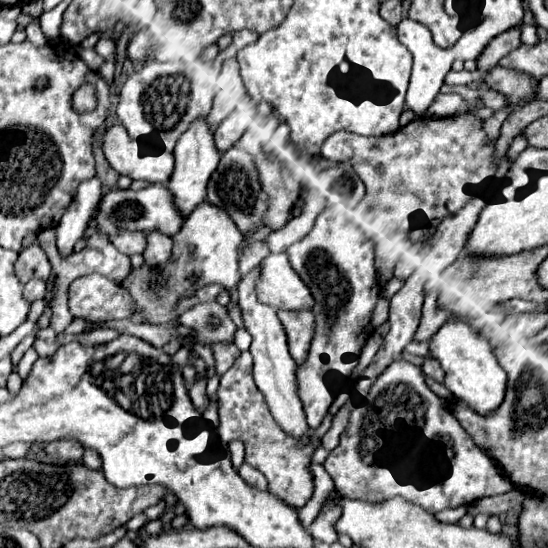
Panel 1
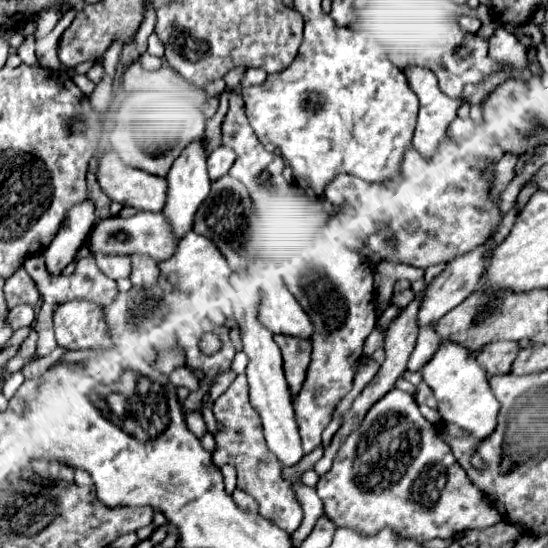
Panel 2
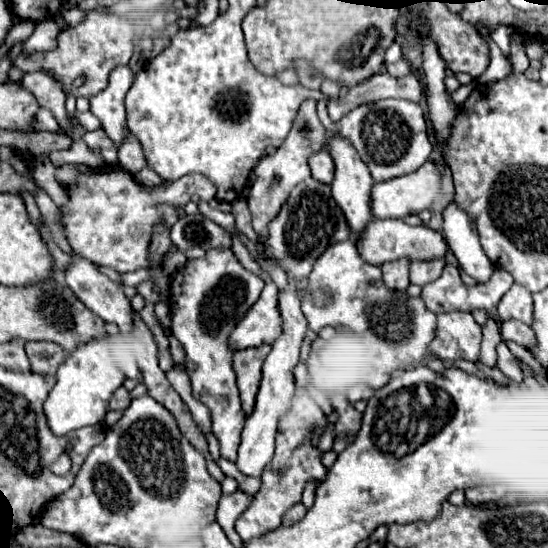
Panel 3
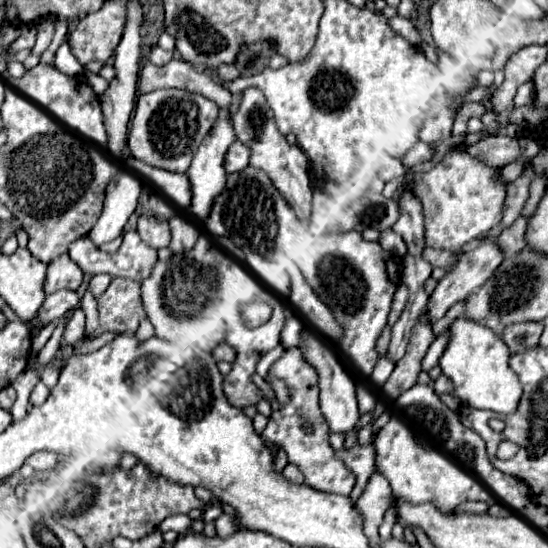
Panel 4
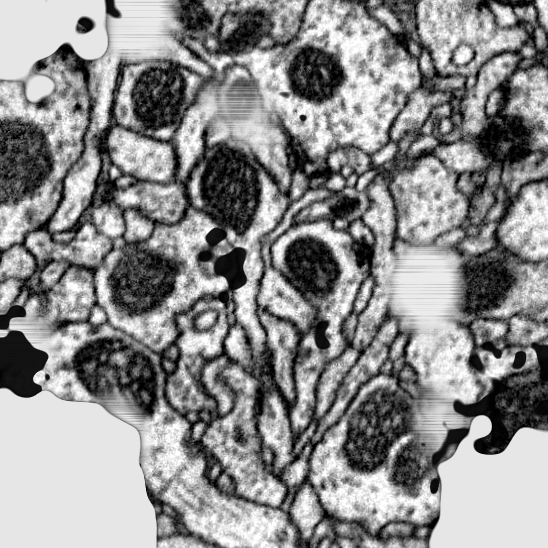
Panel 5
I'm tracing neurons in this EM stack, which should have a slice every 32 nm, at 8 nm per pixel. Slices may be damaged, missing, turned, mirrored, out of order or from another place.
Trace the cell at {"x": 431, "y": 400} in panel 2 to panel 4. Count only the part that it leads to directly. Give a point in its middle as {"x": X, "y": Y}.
{"x": 443, "y": 386}

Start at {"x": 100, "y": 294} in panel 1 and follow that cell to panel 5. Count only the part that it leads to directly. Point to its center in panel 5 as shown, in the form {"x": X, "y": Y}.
{"x": 70, "y": 300}

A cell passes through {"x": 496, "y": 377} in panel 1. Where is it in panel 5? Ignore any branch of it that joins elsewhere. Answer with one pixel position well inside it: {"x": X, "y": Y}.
{"x": 441, "y": 351}

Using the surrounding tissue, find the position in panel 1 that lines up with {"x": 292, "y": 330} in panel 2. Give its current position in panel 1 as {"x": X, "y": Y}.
{"x": 296, "y": 306}

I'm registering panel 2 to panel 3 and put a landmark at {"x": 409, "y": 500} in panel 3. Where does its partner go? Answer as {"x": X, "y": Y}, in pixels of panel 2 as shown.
{"x": 129, "y": 484}

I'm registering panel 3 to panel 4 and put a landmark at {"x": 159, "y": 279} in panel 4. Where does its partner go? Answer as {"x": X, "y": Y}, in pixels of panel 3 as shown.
{"x": 420, "y": 310}

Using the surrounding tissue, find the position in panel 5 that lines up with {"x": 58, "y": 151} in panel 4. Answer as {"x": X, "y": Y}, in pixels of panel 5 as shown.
{"x": 18, "y": 139}

